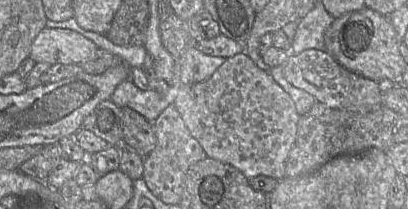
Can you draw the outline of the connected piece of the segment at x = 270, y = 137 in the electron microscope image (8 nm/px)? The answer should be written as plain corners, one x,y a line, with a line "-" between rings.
247,54
227,58
208,80
181,85
174,106
207,157
235,167
249,180
258,175
276,180
285,177
285,164
296,139
300,115
291,96

